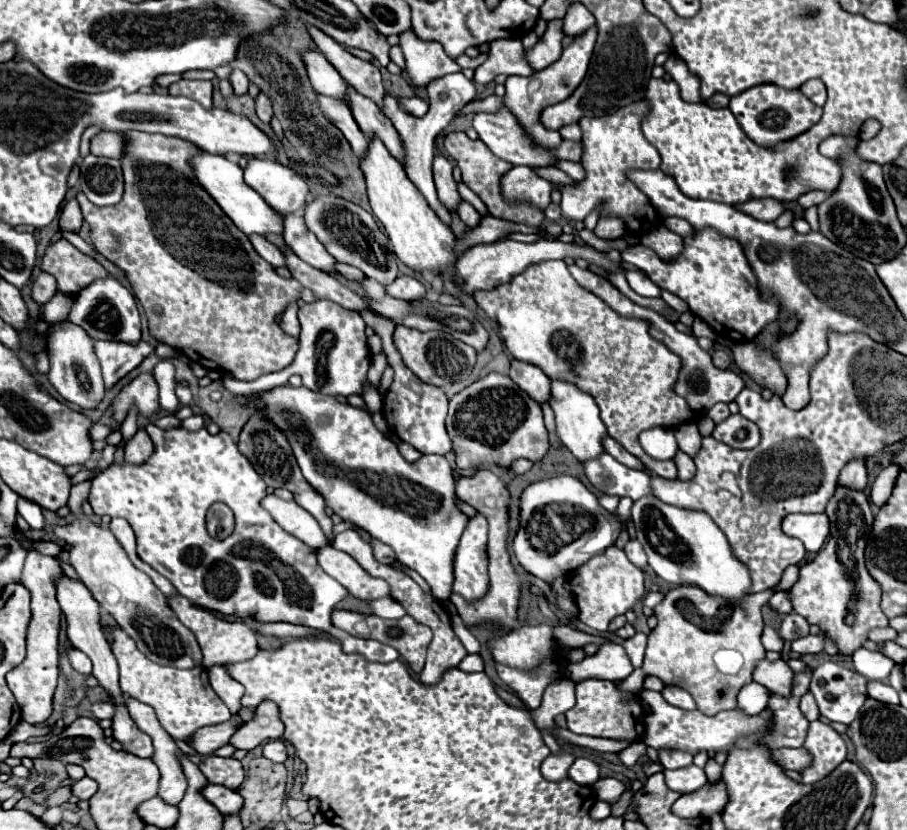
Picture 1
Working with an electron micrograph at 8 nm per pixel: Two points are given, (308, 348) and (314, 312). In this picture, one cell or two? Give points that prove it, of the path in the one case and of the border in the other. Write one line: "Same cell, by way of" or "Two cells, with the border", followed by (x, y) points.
Same cell, by way of (310, 330)

